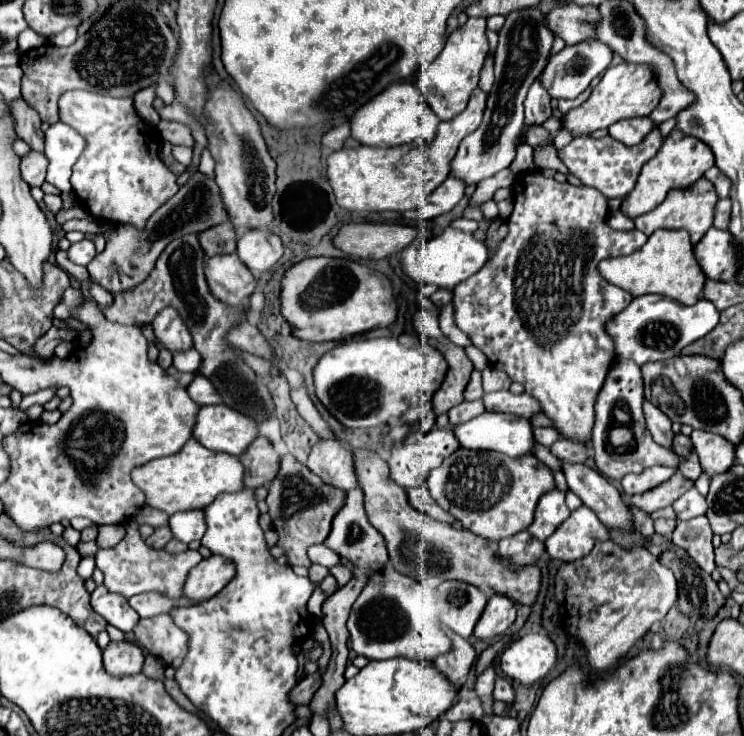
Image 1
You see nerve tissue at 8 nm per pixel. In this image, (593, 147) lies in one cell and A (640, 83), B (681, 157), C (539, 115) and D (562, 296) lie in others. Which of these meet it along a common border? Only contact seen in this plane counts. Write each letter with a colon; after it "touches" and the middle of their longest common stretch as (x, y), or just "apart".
A: touches (581, 135)
B: touches (641, 170)
C: apart
D: touches (597, 189)

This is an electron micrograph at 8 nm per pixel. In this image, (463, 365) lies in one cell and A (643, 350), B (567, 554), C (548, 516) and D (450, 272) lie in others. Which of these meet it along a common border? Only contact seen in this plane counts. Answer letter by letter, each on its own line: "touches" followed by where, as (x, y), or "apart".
A: apart
B: apart
C: apart
D: apart

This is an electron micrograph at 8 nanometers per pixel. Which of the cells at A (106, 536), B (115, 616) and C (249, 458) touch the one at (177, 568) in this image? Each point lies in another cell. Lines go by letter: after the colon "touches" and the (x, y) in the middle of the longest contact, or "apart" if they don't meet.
A: touches (118, 541)
B: touches (113, 592)
C: apart

